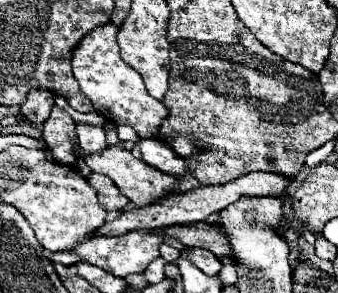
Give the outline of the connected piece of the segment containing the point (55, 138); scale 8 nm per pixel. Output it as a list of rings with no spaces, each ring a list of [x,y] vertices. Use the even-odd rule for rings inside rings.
[[[53,108],[49,120],[43,126],[43,140],[51,148],[51,156],[55,162],[71,166],[75,162],[73,154],[73,138],[75,138],[75,122],[61,108]]]

